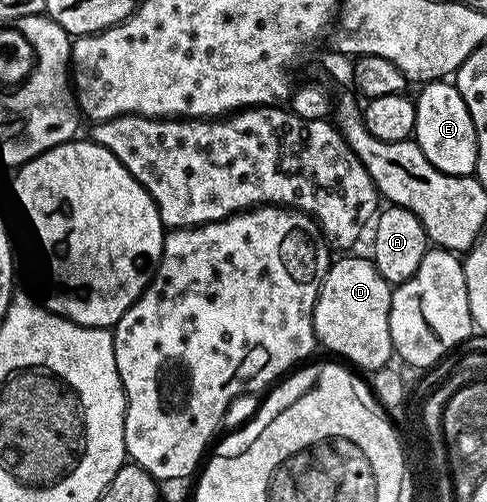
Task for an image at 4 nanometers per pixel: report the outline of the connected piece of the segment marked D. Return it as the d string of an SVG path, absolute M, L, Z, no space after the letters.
M341 256L338 262L336 259L325 273L313 309L313 331L317 333L318 343L338 354L341 357L338 359L354 367L362 366L357 368L365 372L380 370L390 365L395 354L389 327L393 290L389 281L377 271L372 257L345 257L349 256Z

